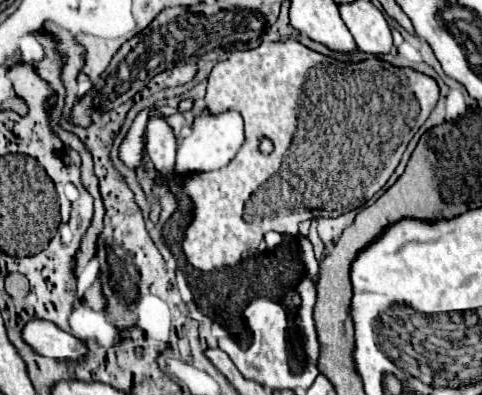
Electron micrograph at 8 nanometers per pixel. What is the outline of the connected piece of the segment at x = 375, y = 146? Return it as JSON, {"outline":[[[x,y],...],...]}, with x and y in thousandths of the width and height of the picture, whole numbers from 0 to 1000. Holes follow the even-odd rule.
{"outline":[[[600,96],[600,101],[575,101],[575,106],[546,101],[533,122],[488,127],[488,132],[479,132],[479,142],[471,152],[450,157],[429,197],[425,253],[432,286],[456,289],[469,278],[483,276],[500,284],[504,304],[508,304],[508,365],[496,380],[496,390],[467,425],[438,430],[438,435],[396,435],[396,441],[380,446],[380,461],[376,461],[380,486],[392,496],[392,506],[400,516],[400,532],[396,532],[400,552],[396,552],[396,562],[384,577],[376,623],[380,623],[380,638],[384,638],[388,658],[405,678],[434,689],[434,684],[446,684],[446,678],[488,673],[488,668],[498,666],[504,656],[504,638],[521,633],[521,628],[533,628],[537,613],[546,608],[546,592],[558,587],[558,582],[571,582],[571,587],[583,587],[583,592],[616,592],[616,567],[624,557],[633,557],[633,552],[703,547],[712,537],[741,532],[741,527],[757,522],[757,511],[766,501],[774,501],[774,491],[786,486],[799,471],[799,461],[807,456],[807,446],[824,425],[824,415],[828,415],[849,354],[857,349],[857,339],[873,324],[873,314],[886,304],[886,294],[902,273],[902,263],[911,253],[911,218],[902,213],[902,203],[894,203],[894,192],[878,192],[873,182],[861,182],[857,172],[824,172],[824,167],[815,167],[815,162],[807,162],[807,157],[782,147],[782,142],[766,142],[766,147],[757,147],[749,157],[707,157],[699,147],[662,137],[662,132],[629,116],[612,96]],[[541,344],[558,344],[566,354],[566,365],[571,365],[571,380],[558,395],[525,390],[525,385],[537,380],[533,365],[537,365]],[[687,456],[691,456],[691,471],[703,476],[703,486],[699,486],[703,496],[699,501],[695,496],[687,501]]]}

